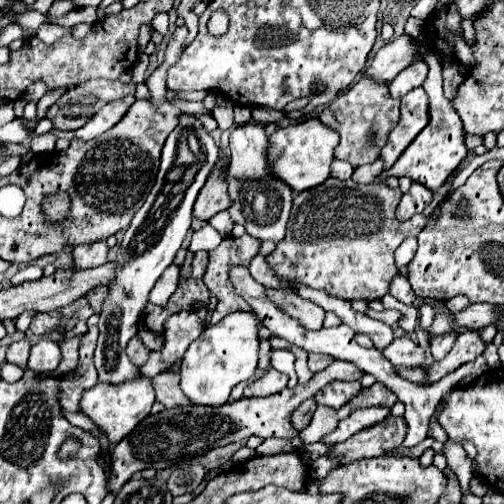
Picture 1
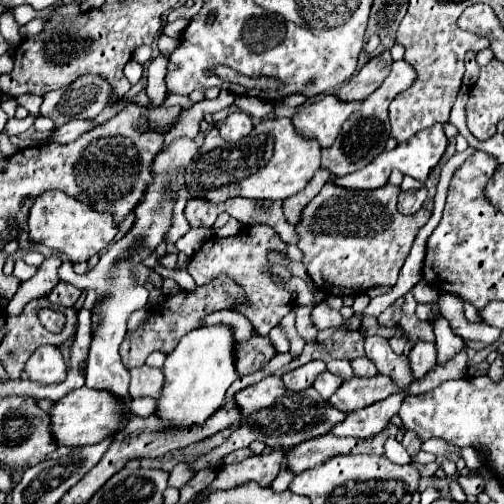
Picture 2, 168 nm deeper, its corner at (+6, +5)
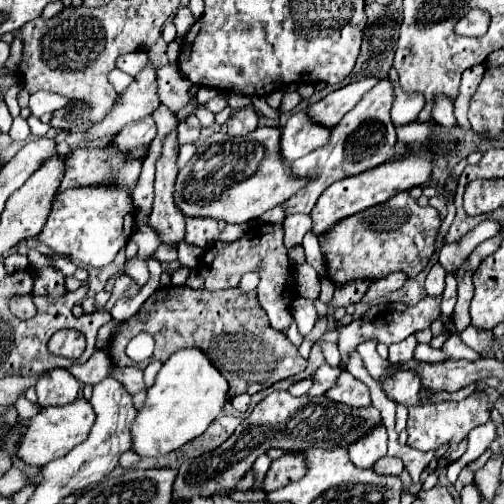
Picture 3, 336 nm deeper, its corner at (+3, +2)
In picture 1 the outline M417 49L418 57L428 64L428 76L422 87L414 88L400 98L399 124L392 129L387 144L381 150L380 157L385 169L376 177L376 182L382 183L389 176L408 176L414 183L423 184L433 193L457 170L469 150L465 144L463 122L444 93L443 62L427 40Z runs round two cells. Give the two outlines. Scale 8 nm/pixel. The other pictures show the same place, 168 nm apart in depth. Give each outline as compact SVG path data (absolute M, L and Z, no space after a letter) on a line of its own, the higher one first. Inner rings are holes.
M426 40L421 43L418 49L418 57L425 60L429 67L426 80L422 88L428 96L428 114L429 122L419 132L413 142L407 146L406 151L399 157L391 168L382 170L376 177L376 182L382 183L389 176L396 178L408 176L414 183L421 183L424 187L435 192L445 184L445 181L451 176L458 166L465 160L469 150L465 144L465 132L461 118L455 109L453 109L450 99L447 99L444 93L444 80L442 80L442 61L440 61L437 52L431 48L431 44Z
M414 88L400 98L399 124L390 132L387 144L384 144L380 154L384 170L395 164L428 122L428 96L424 88Z

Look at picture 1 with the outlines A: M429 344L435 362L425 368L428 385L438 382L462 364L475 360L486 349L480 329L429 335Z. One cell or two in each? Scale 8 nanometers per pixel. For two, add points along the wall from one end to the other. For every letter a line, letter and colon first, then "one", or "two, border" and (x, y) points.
A: two, border (460, 333), (456, 336), (454, 344), (448, 353), (435, 361)

